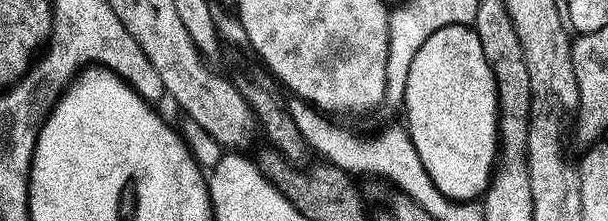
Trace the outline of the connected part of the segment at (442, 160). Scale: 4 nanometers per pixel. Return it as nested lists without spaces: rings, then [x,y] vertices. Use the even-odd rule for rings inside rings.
[[[472,26],[444,27],[423,41],[407,73],[404,107],[410,139],[435,189],[452,200],[480,200],[498,162],[498,109],[496,78]]]

